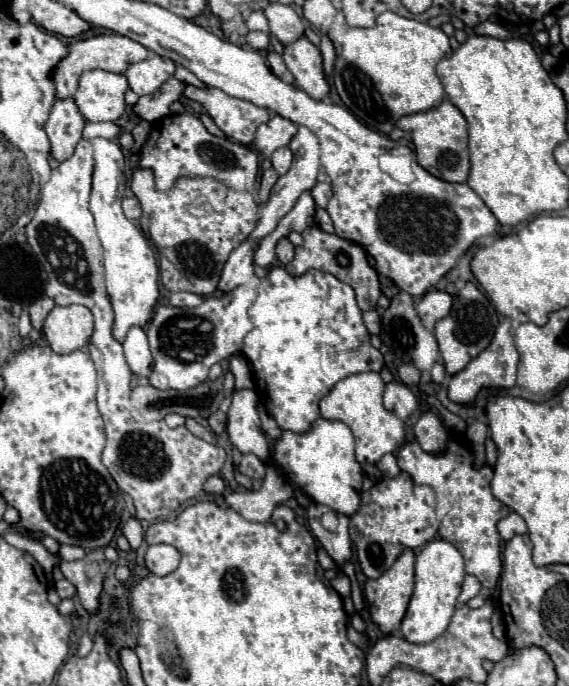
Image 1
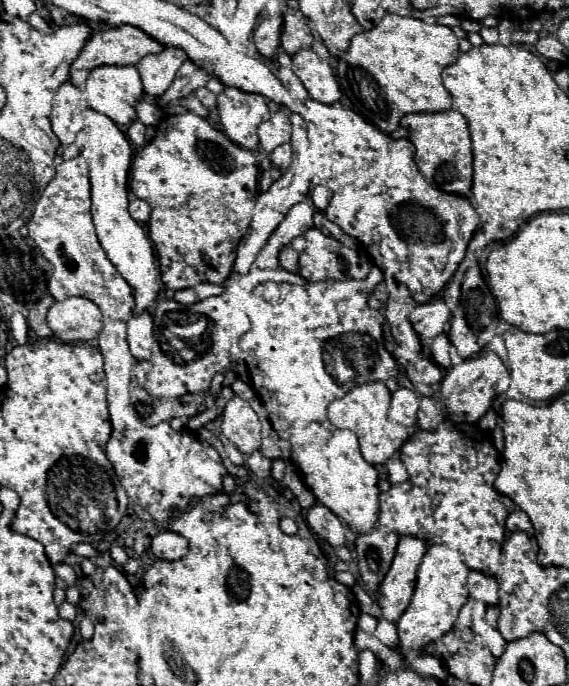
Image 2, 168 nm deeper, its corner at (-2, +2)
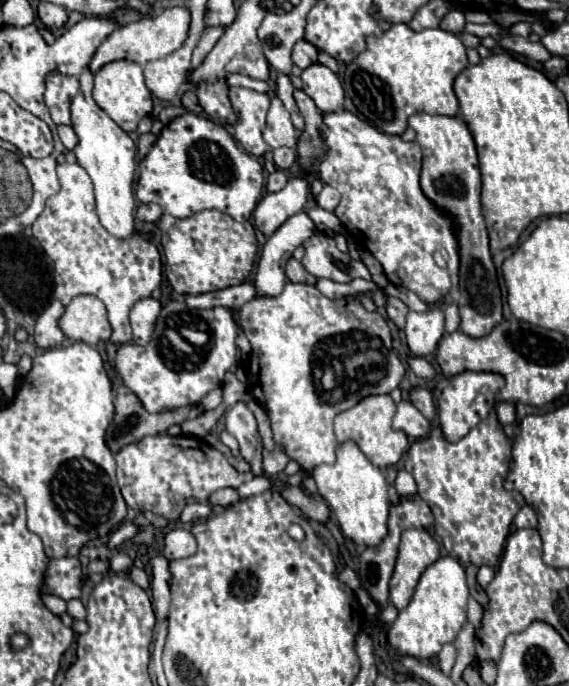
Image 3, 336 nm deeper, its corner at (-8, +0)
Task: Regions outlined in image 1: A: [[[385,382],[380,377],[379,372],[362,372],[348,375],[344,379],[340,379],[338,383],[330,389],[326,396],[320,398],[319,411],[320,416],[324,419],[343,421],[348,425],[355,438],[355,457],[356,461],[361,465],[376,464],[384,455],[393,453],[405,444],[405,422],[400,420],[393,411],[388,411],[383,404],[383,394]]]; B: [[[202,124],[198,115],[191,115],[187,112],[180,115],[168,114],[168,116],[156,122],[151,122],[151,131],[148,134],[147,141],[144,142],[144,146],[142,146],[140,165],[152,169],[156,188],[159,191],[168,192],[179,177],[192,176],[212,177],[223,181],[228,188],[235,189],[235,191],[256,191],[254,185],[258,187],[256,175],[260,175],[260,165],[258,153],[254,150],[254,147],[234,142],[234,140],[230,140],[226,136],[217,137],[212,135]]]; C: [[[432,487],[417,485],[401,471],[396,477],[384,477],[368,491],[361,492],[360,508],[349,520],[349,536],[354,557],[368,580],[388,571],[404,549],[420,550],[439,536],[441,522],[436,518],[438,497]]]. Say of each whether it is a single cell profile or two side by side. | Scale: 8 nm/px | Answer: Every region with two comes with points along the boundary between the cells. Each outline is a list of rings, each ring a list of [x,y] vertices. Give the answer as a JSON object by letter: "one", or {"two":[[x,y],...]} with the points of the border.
{"A":"one","B":"one","C":"one"}

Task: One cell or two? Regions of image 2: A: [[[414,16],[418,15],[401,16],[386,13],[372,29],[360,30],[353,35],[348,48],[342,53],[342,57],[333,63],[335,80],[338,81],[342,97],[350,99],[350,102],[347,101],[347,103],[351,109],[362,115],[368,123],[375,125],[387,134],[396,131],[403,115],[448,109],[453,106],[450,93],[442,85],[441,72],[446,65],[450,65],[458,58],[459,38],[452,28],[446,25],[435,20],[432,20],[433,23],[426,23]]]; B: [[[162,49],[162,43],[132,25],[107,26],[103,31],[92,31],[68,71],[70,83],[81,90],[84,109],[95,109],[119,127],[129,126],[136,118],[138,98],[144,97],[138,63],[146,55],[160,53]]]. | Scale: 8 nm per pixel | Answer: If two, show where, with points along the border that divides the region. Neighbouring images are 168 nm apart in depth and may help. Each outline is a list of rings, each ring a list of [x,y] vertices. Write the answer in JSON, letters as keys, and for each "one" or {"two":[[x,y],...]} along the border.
{"A":"one","B":{"two":[[136,66],[133,64],[101,64],[95,66],[78,87]]}}

